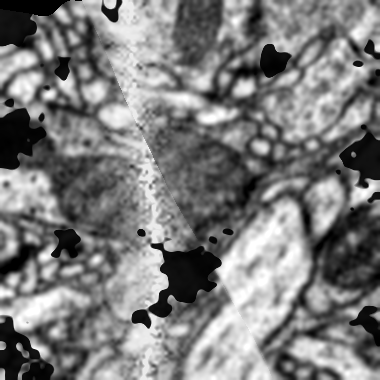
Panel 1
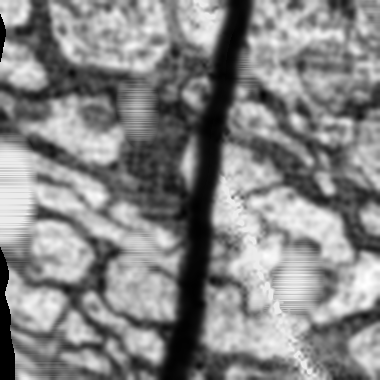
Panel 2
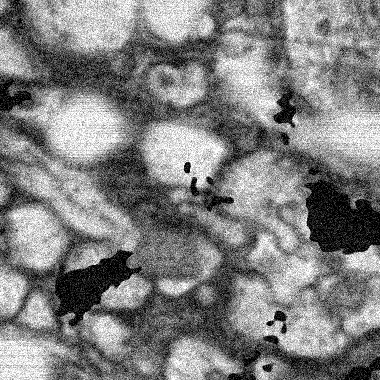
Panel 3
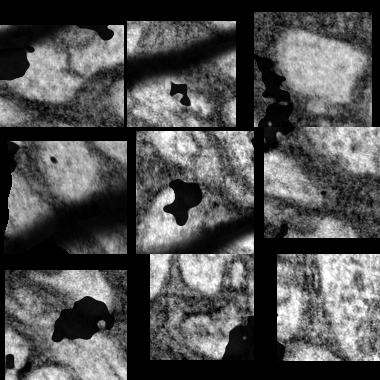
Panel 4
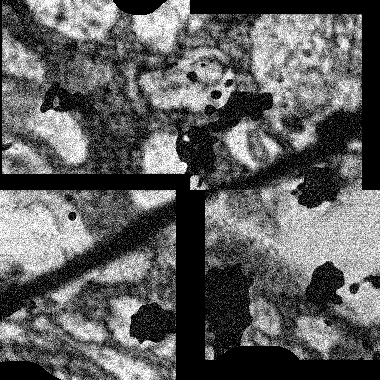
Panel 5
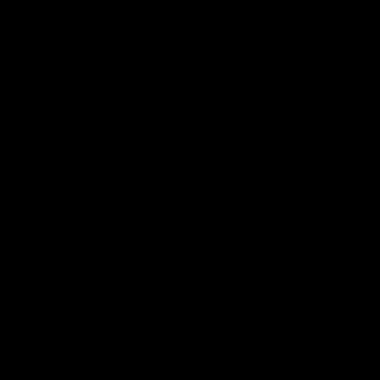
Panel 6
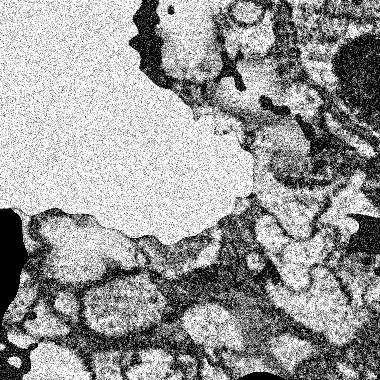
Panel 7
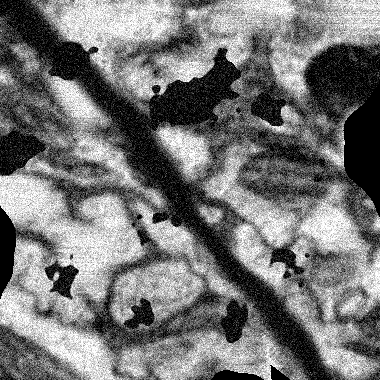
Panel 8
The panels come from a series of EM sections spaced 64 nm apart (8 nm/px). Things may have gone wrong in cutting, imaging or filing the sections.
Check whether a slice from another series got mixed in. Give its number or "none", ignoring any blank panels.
1

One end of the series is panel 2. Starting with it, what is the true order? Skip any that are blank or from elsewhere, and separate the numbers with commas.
2, 3, 4, 5, 7, 8

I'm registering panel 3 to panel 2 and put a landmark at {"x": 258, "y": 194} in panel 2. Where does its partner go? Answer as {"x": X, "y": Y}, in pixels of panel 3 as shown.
{"x": 287, "y": 206}

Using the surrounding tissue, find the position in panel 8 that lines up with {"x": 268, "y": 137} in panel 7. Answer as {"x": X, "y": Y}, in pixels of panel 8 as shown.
{"x": 234, "y": 153}

